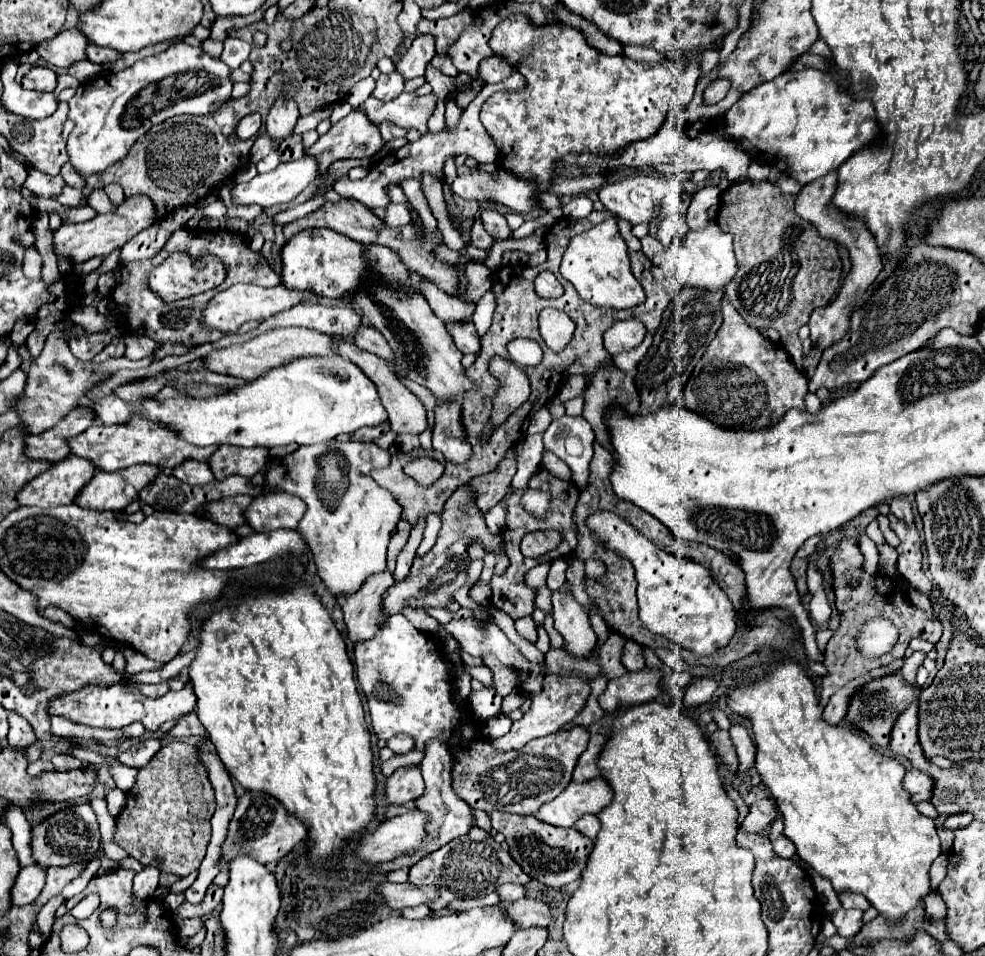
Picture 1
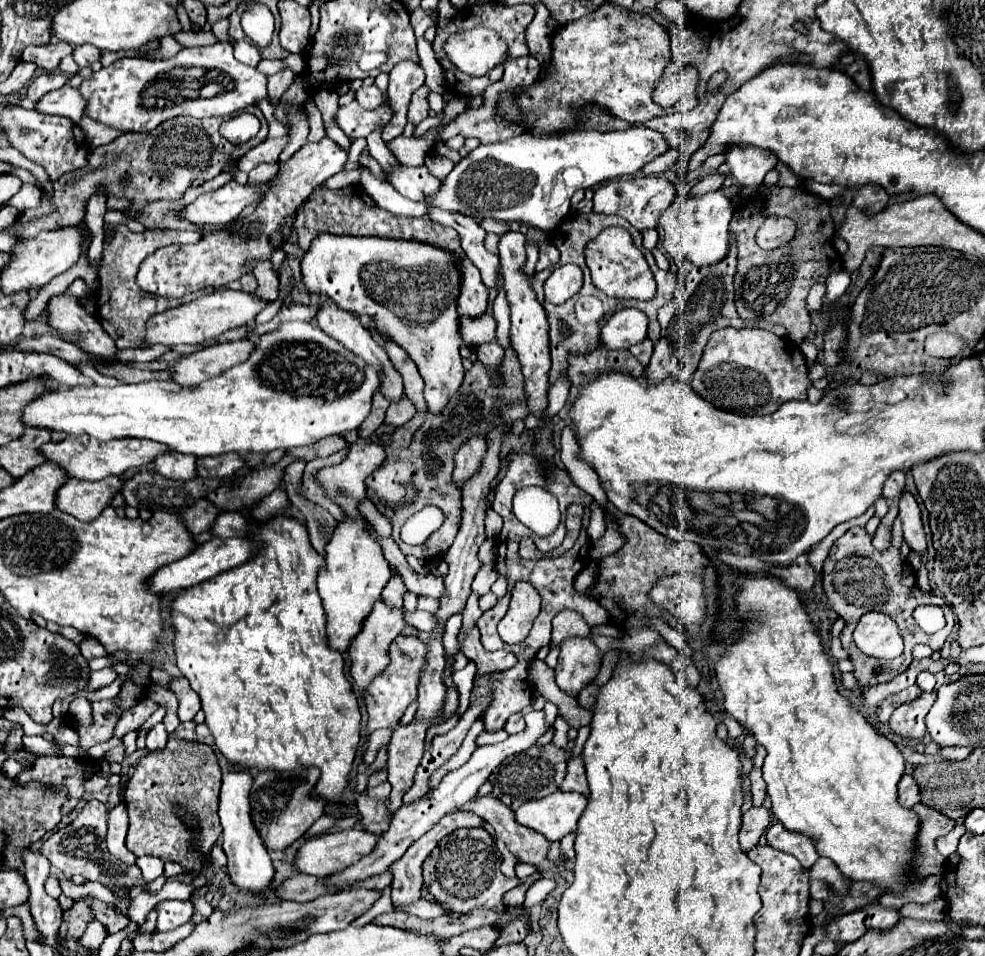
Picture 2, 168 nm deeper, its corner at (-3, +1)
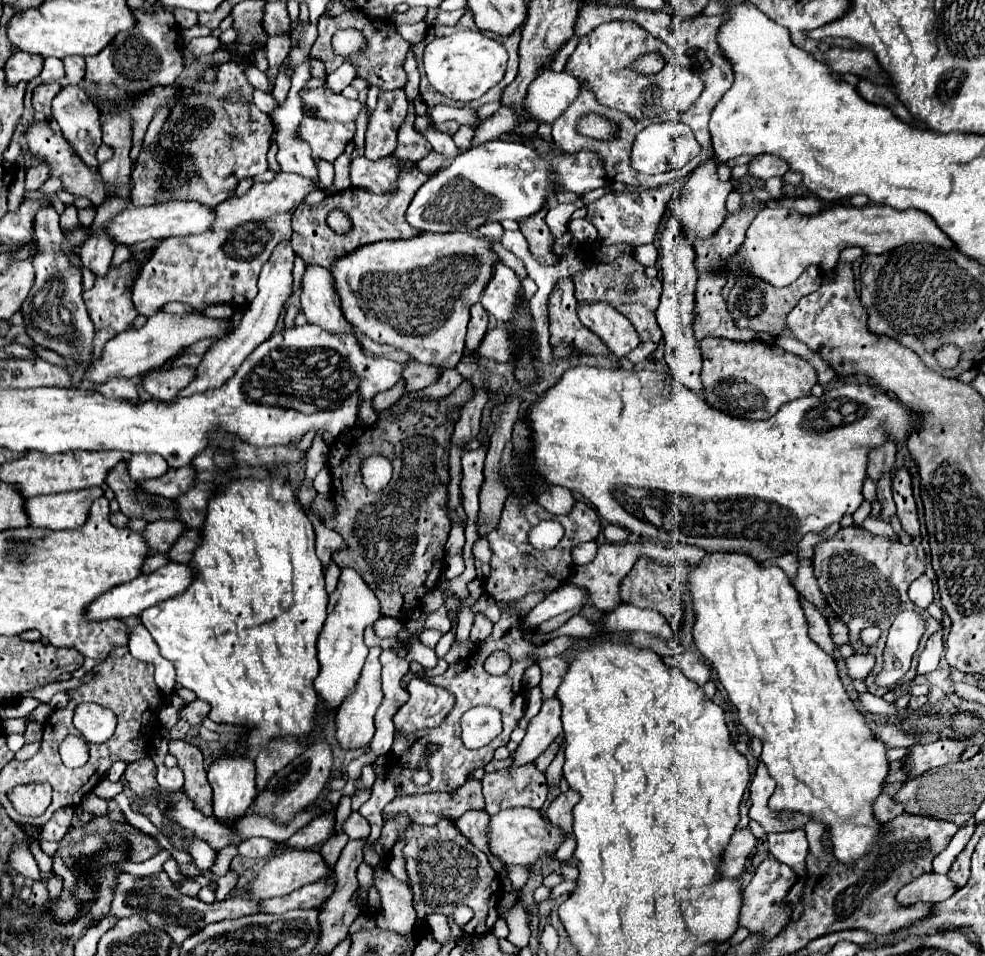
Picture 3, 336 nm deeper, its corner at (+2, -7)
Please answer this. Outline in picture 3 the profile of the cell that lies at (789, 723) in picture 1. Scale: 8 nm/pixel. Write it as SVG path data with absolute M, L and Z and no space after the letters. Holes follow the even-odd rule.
M708 554L696 568L692 568L690 572L690 592L694 598L694 610L696 610L696 624L694 624L694 644L696 648L702 652L702 656L706 660L710 660L710 668L718 674L720 684L726 688L730 702L736 706L738 710L738 722L746 728L746 732L750 736L756 736L762 740L762 756L760 760L766 764L768 774L776 780L776 790L768 800L768 806L774 814L782 814L782 812L796 812L796 814L806 814L810 816L812 822L820 822L826 828L828 840L832 844L832 854L838 862L842 862L844 866L852 868L858 860L862 860L882 838L884 838L884 824L880 824L872 812L872 802L882 794L884 790L884 782L890 770L890 762L886 758L886 746L874 736L874 732L870 730L870 726L866 724L864 716L860 710L856 710L854 702L850 702L838 670L836 670L836 662L830 654L826 654L816 642L812 642L808 638L808 624L804 618L804 610L798 602L798 592L792 586L792 582L788 580L788 576L784 574L784 570L780 568L760 568L756 564L756 560L752 560L750 556L744 554Z

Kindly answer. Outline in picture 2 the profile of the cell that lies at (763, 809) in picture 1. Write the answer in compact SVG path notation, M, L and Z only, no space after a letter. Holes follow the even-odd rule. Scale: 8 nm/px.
M751 808L743 814L743 824L739 830L739 846L743 852L749 852L753 846L759 844L761 836L769 826L769 812L767 808Z

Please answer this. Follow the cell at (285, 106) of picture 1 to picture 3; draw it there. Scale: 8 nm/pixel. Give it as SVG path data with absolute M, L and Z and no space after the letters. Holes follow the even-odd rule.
M272 36L272 38L268 38L268 44L266 44L266 56L268 56L268 64L270 64L270 68L266 72L268 80L272 76L274 82L276 82L276 76L280 72L280 66L284 64L288 52L290 52L290 36Z

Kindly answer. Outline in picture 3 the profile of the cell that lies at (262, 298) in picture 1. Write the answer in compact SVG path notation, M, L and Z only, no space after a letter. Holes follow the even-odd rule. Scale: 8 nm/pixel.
M158 312L158 314L150 316L142 328L130 328L130 330L118 334L116 338L112 338L106 344L102 358L98 358L94 362L94 366L90 368L90 374L86 374L86 378L90 378L92 382L106 382L106 378L110 378L110 376L134 378L134 376L146 374L154 368L160 368L170 356L174 356L182 348L186 348L194 342L206 340L206 338L222 338L232 328L234 328L234 324L230 320L210 318L202 312L192 312L192 314L184 314L184 316Z

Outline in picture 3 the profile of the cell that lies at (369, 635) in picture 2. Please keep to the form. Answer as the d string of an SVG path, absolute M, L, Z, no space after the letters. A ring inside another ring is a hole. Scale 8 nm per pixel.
M370 648L368 658L366 658L364 668L362 668L362 674L360 674L354 690L346 696L346 700L338 708L336 738L338 738L342 748L364 748L374 736L374 730L376 730L374 728L374 714L376 714L376 710L378 710L378 706L382 704L382 698L384 698L380 654L382 654L382 648Z

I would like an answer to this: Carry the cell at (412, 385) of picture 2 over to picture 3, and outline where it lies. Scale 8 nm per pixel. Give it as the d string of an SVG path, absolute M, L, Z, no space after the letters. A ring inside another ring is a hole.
M414 360L402 364L402 380L404 380L408 392L416 392L416 390L422 390L422 388L434 384L438 380L438 376L440 376L438 368L420 366Z

